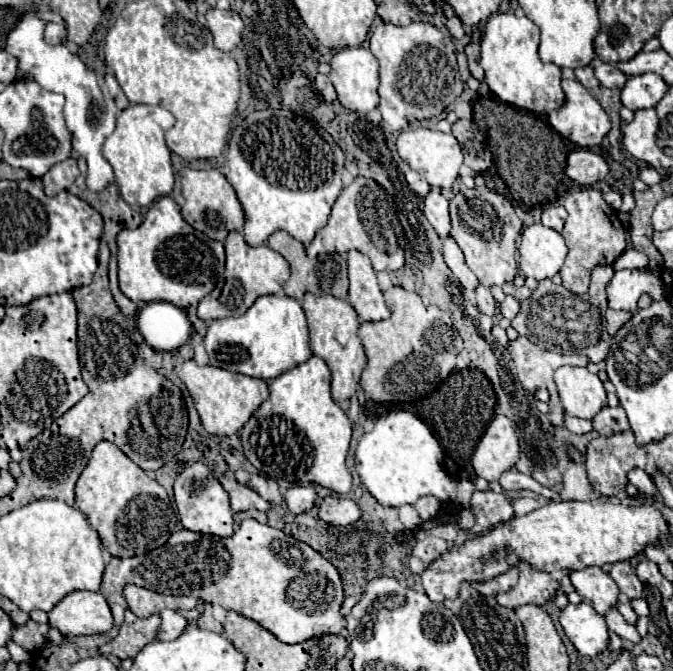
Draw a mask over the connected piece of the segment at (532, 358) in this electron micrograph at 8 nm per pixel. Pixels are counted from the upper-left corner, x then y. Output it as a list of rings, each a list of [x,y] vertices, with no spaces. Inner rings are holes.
[[[518,337],[514,341],[508,341],[508,353],[514,361],[518,381],[526,391],[536,391],[538,387],[548,389],[550,393],[550,421],[554,425],[562,425],[564,409],[560,405],[560,397],[556,391],[556,385],[552,381],[552,375],[562,365],[588,365],[588,357],[580,353],[572,355],[560,355],[552,351],[538,349],[534,343],[530,343],[526,337]]]

